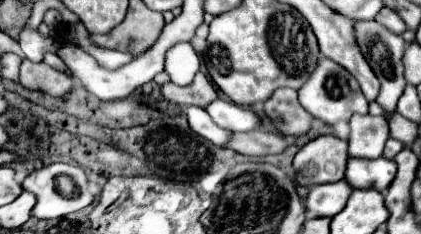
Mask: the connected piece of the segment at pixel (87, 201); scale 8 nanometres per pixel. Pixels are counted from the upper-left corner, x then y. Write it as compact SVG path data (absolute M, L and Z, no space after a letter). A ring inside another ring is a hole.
M50 164L50 166L44 166L44 168L32 172L30 176L26 176L22 186L24 186L24 190L36 194L36 198L38 198L38 206L34 206L34 216L36 218L60 218L60 216L66 216L70 212L78 212L78 210L90 206L94 202L94 198L98 196L98 192L100 192L94 184L88 182L84 170L80 166L74 166L74 164ZM60 176L70 178L72 190L64 192L60 188L60 182L58 182Z

